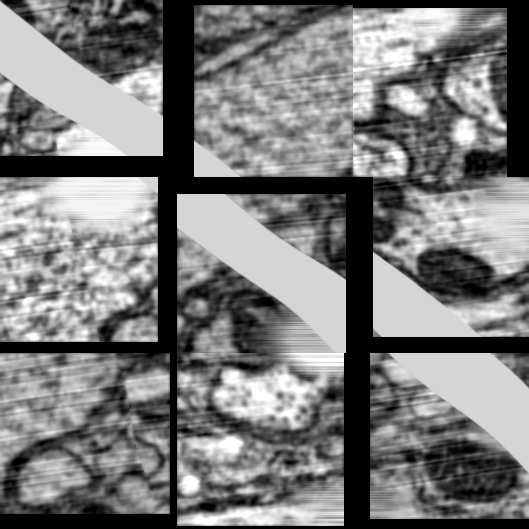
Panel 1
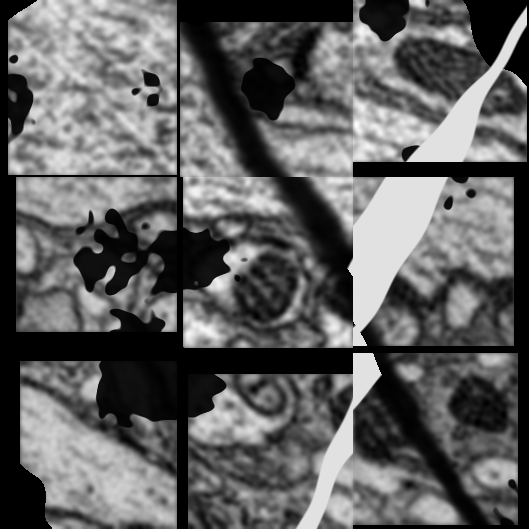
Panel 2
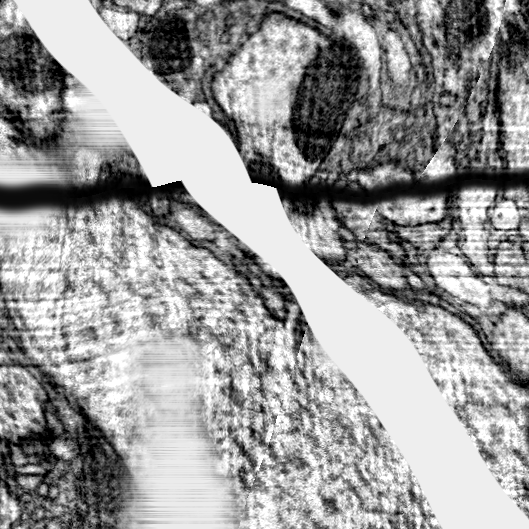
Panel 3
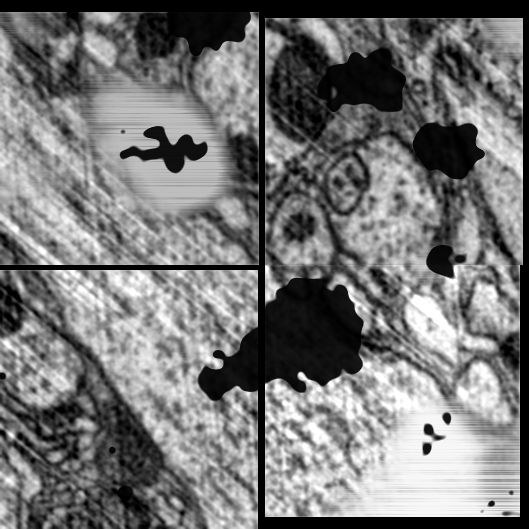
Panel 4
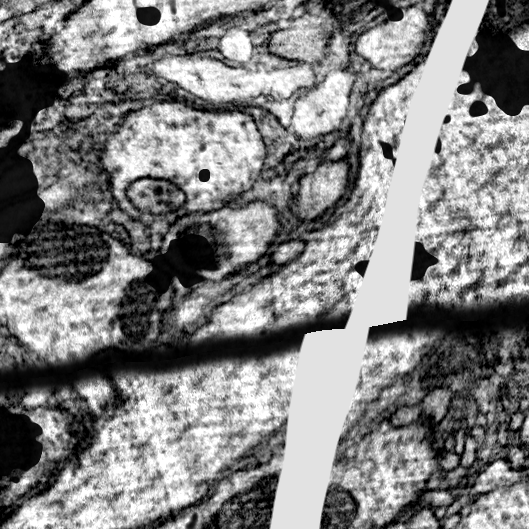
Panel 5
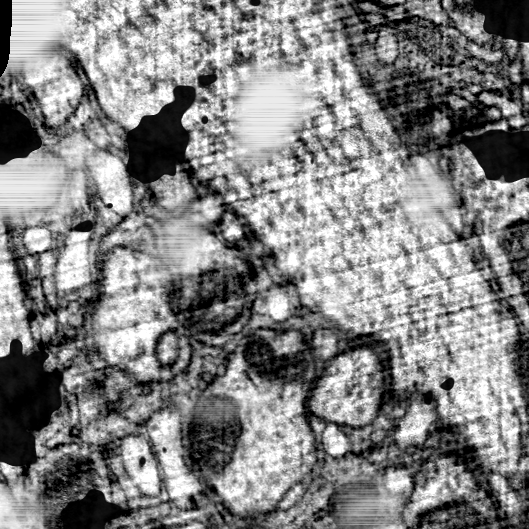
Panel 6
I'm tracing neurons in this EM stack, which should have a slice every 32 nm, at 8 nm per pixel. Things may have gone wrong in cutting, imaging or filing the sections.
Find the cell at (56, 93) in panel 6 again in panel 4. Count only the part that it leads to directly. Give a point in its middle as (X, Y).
(478, 388)

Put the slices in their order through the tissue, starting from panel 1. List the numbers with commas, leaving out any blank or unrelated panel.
1, 6, 2, 5, 3, 4

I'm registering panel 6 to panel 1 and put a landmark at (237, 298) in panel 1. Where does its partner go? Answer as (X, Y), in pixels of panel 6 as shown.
(249, 268)

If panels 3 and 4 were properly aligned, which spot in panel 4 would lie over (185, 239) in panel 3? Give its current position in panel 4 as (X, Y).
(223, 234)

